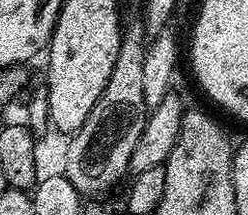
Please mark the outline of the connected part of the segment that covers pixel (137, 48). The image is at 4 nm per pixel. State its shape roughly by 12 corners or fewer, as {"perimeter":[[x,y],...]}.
{"perimeter":[[127,23],[114,72],[68,138],[81,196],[129,173],[150,113],[146,26]]}

